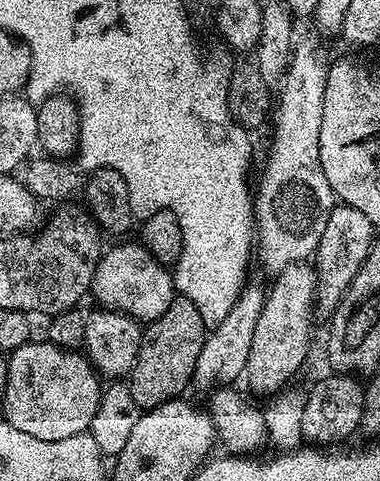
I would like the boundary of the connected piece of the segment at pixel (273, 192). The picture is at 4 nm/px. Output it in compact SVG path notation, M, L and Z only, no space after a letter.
M300 38L291 52L291 63L281 80L277 91L277 104L273 109L275 132L271 135L271 149L267 153L267 164L263 167L263 176L253 193L253 227L257 232L257 263L272 276L279 275L289 265L306 263L318 249L321 233L330 211L337 204L329 177L321 169L321 113L325 109L325 81L327 80L328 60L323 60L323 51L315 39Z

